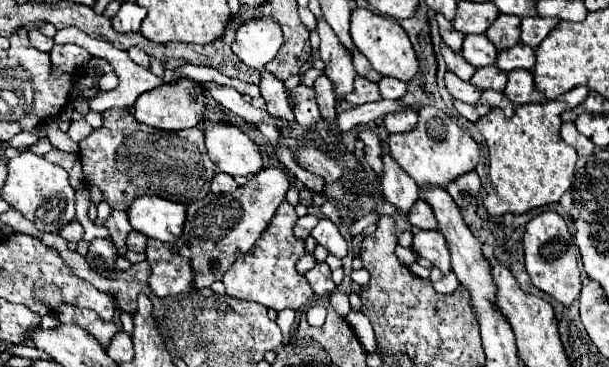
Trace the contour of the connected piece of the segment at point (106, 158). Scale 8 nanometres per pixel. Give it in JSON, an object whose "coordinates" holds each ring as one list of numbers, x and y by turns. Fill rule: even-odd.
{"coordinates":[[108,109,102,113,102,127,78,143,84,181,102,191,112,209,128,211,130,203,142,195,164,195,166,199,188,205,210,191,210,183,220,171,208,157,204,133,198,127,166,133,140,125,126,109]]}

